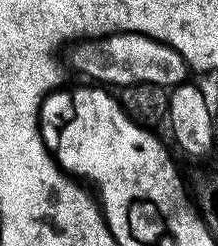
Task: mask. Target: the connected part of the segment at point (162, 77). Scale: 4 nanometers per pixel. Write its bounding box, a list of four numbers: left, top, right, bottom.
[69,32,186,88]

